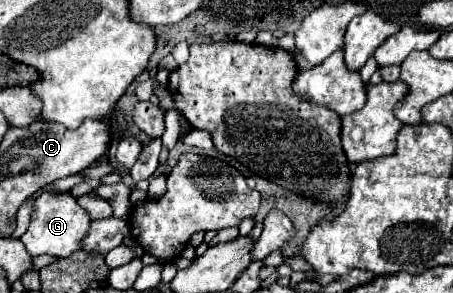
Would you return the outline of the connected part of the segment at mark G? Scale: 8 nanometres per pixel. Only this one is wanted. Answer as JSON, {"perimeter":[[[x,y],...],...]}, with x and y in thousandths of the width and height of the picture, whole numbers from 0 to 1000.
{"perimeter":[[[95,655],[73,689],[68,765],[64,765],[60,792],[46,805],[46,826],[55,833],[55,846],[68,874],[108,867],[108,874],[139,881],[139,874],[161,867],[166,853],[174,853],[174,826],[192,799],[196,758],[201,758],[196,730],[170,696],[170,683],[152,655],[139,655],[139,662]]]}

